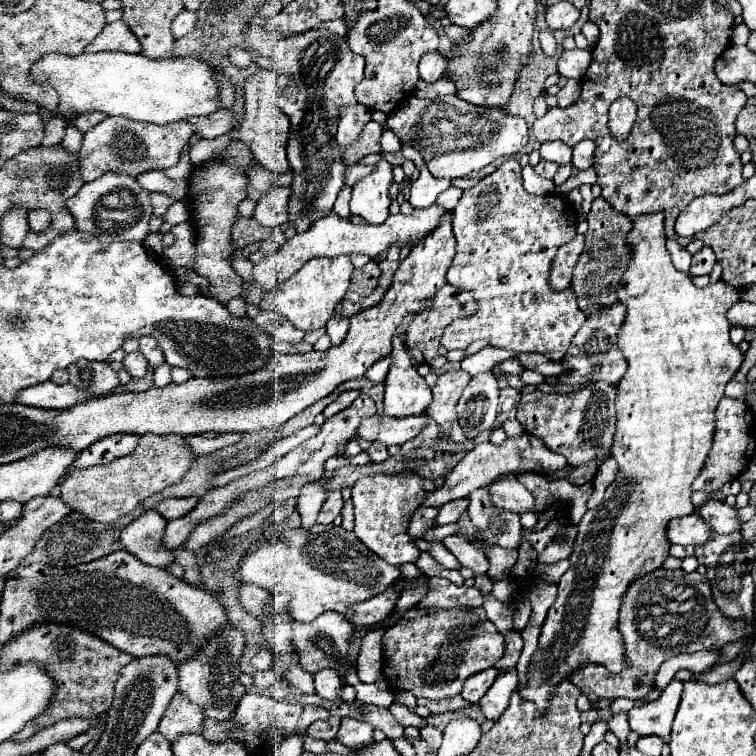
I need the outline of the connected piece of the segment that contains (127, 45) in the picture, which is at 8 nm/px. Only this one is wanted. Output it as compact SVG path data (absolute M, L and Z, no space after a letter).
M116 21L116 23L108 23L98 33L98 37L90 45L86 45L86 53L96 53L96 51L140 53L140 43L122 21Z

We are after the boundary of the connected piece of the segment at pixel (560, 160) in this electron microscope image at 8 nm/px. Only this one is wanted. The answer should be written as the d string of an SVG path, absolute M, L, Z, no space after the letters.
M550 141L550 143L542 143L540 155L544 161L554 161L558 165L566 165L572 161L572 147L568 147L562 141Z

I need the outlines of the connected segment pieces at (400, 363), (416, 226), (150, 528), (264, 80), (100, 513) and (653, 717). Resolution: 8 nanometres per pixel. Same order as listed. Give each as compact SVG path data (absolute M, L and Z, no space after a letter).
M395 335L392 338L392 361L386 375L384 411L386 417L422 415L432 401L430 387L419 375L408 354L404 341Z
M434 203L428 209L414 209L410 215L402 215L402 213L390 215L386 219L386 223L382 223L382 225L366 225L366 223L352 225L348 219L338 219L338 215L334 211L330 211L326 217L318 219L308 231L294 235L274 255L268 255L262 263L254 265L254 281L264 291L272 291L272 289L276 289L276 285L290 279L312 257L334 259L338 255L352 255L352 253L366 253L370 257L376 257L378 253L386 251L390 245L398 245L398 247L414 245L414 243L418 243L418 239L424 239L426 235L430 235L430 231L434 231L438 227L438 221L442 221L442 217L446 213L448 213L446 209L442 209Z
M154 509L142 513L122 531L120 539L124 549L148 565L166 569L174 563L174 555L166 549L160 549L160 539L164 535L166 523L168 521L162 519L162 515Z
M268 69L268 71L256 71L246 81L246 85L244 85L246 115L244 115L240 127L232 133L232 137L248 143L254 153L254 159L278 175L278 173L290 171L290 165L286 159L286 145L288 145L288 137L290 137L290 119L280 111L280 107L276 103L276 99L278 99L276 79L278 79L278 73Z
M142 435L132 455L114 459L110 465L94 465L90 469L72 469L62 487L62 501L100 523L114 523L130 513L146 497L178 483L190 469L196 453L186 447L182 435Z
M674 679L660 695L658 701L646 703L642 707L634 707L630 711L630 727L640 735L658 735L670 743L672 721L680 703L682 681Z

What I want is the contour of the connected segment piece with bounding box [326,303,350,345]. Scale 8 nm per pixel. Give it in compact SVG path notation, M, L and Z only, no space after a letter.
M338 303L336 313L332 315L332 319L330 319L328 325L326 325L326 331L328 331L328 335L332 337L332 345L338 345L338 343L344 341L346 331L348 331L348 323L350 323L350 319L342 313L342 305Z

